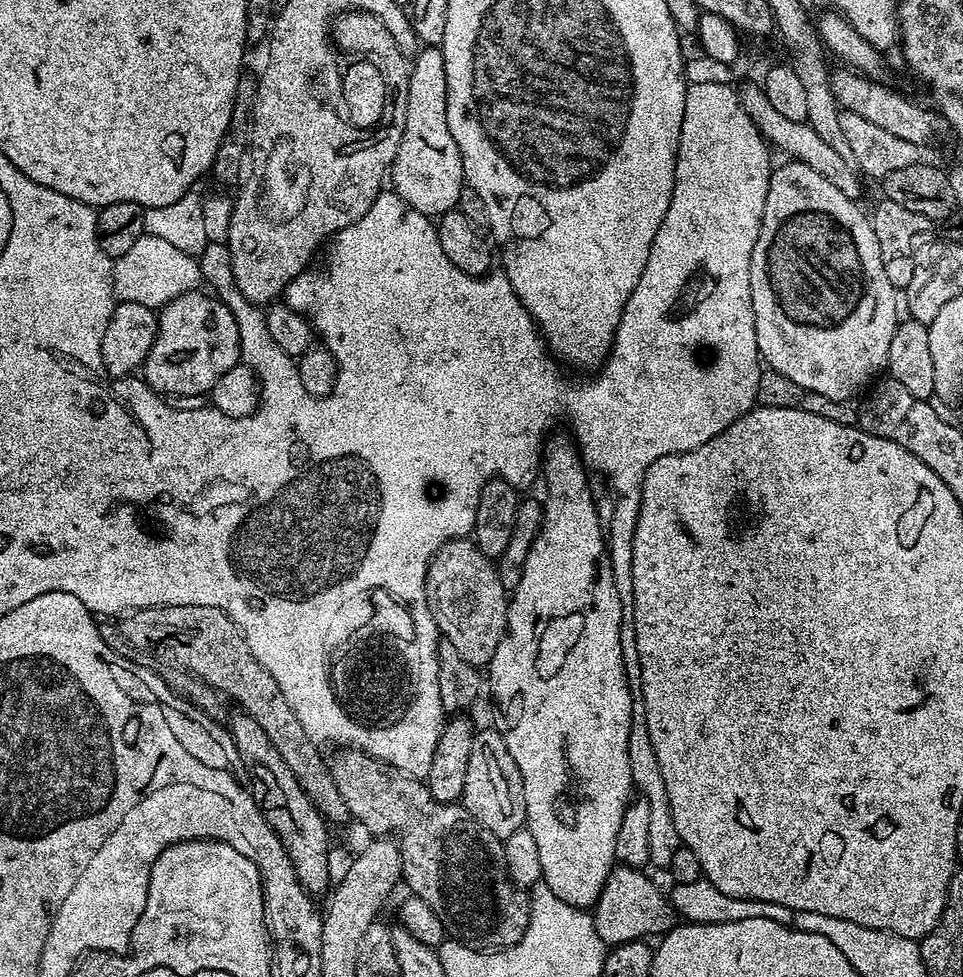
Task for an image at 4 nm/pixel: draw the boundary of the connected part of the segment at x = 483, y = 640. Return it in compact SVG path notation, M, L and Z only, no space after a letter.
M468 538L458 540L447 540L435 556L431 557L426 564L428 577L426 578L426 602L430 614L436 623L437 633L443 639L449 640L476 668L483 669L494 658L494 650L498 650L500 641L504 639L508 630L508 601L509 593L504 591L500 581L500 573L497 565L482 550L478 548L475 542Z

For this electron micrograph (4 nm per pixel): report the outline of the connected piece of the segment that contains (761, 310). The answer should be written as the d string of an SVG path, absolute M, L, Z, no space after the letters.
M794 159L784 163L788 164L782 165L781 168L780 165L773 167L772 177L768 179L766 206L762 210L762 226L758 230L758 242L754 242L754 254L750 254L750 298L754 306L754 330L760 359L767 367L778 370L778 374L786 374L786 378L798 382L798 386L802 386L805 392L826 394L826 398L835 400L851 401L852 395L856 391L859 393L877 375L875 372L879 368L881 371L887 365L890 338L894 338L894 330L898 323L898 315L896 316L898 292L892 287L890 278L886 278L886 270L882 266L882 254L878 250L878 238L874 238L871 219L859 208L861 205L846 198L846 194L842 194L838 186L826 182L826 178L810 170L810 166Z

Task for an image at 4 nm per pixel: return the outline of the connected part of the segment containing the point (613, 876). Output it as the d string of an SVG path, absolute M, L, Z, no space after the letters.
M620 864L613 867L612 872L608 875L602 894L596 900L592 910L595 929L598 930L599 937L602 938L605 944L615 946L625 944L626 941L646 938L648 934L658 936L675 925L676 914L669 899L665 896L665 893L663 896L657 886L644 874L646 873L641 869L630 868Z

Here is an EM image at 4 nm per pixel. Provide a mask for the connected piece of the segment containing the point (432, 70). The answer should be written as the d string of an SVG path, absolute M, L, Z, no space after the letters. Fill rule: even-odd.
M436 46L421 47L411 61L408 80L405 132L390 169L390 184L414 210L429 218L438 218L443 212L451 212L459 205L456 203L460 200L460 191L465 191L466 188L458 142L454 142L446 122L446 66L443 51Z

